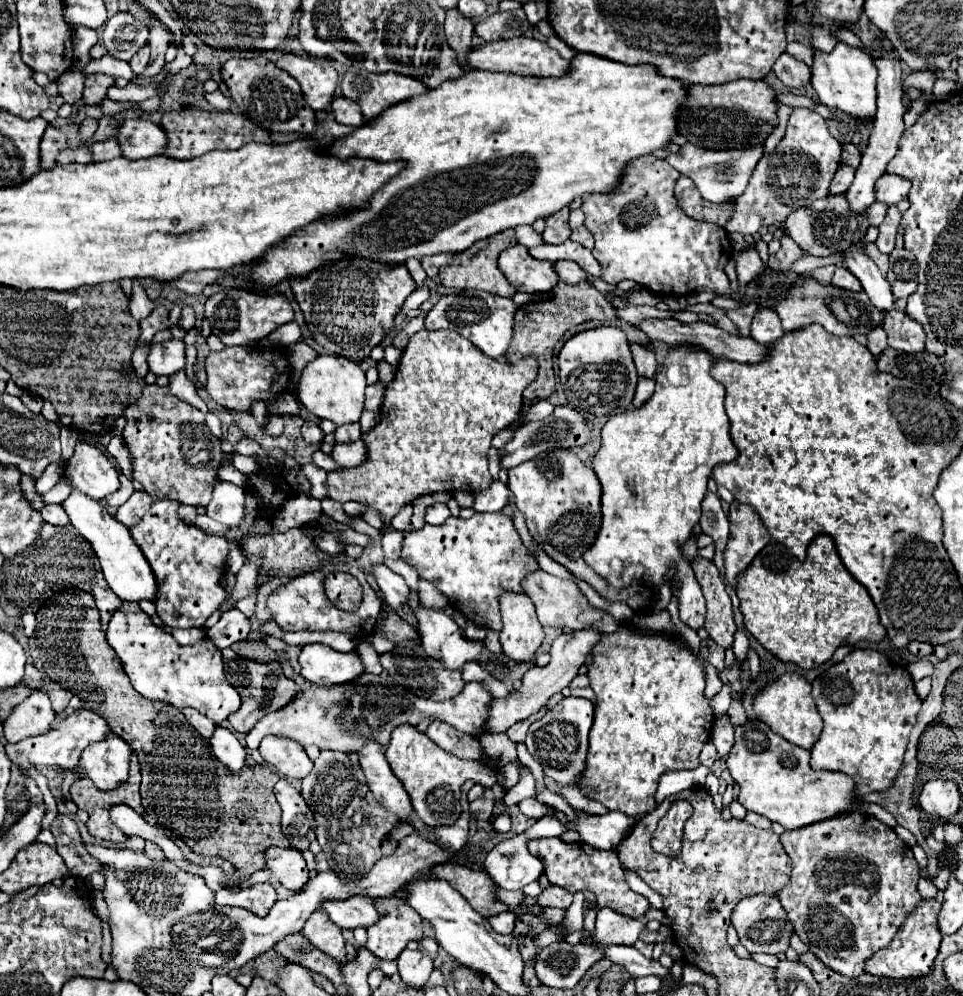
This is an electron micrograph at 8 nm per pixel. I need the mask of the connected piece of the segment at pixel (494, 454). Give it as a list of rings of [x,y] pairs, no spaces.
[[[491,447],[488,450],[487,457],[489,460],[489,472],[493,478],[493,480],[499,479],[499,471],[500,471],[500,463],[501,463],[501,456],[498,453],[498,449]]]

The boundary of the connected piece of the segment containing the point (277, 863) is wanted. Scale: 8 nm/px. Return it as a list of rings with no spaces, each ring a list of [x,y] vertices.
[[[271,846],[265,850],[265,868],[289,890],[301,890],[309,880],[305,858],[299,850]]]

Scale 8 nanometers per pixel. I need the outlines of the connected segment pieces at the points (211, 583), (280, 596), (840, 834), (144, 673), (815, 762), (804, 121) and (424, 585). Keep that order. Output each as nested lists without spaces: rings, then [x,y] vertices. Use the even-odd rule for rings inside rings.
[[[135,490],[131,498],[117,508],[115,520],[131,530],[135,544],[145,554],[159,580],[159,598],[155,606],[165,626],[193,628],[203,626],[227,596],[221,586],[227,540],[211,536],[193,524],[185,524],[177,516],[181,506],[181,502],[171,502],[171,498],[151,498],[145,490]]]
[[[315,570],[315,572],[307,572],[301,574],[293,580],[289,580],[287,584],[279,586],[279,590],[271,592],[267,598],[267,608],[271,612],[271,616],[275,618],[275,622],[283,628],[283,630],[337,630],[337,632],[345,632],[351,634],[355,638],[361,636],[371,636],[373,634],[373,626],[381,614],[383,602],[377,596],[377,592],[369,586],[369,582],[365,580],[365,574],[361,572],[361,586],[363,586],[363,602],[361,608],[357,608],[355,612],[343,612],[339,608],[335,608],[323,588],[323,580],[327,576],[327,570]]]
[[[861,812],[839,814],[839,818],[829,818],[827,822],[803,826],[803,830],[787,830],[781,834],[781,842],[793,860],[793,872],[789,884],[781,888],[777,896],[797,936],[831,970],[847,978],[859,978],[859,974],[865,972],[867,958],[891,944],[899,926],[907,920],[907,914],[923,902],[917,888],[919,868],[911,848],[899,840],[891,826]]]
[[[123,602],[121,608],[113,614],[113,618],[109,620],[109,628],[107,628],[107,642],[117,652],[119,660],[123,664],[123,670],[127,672],[133,688],[145,698],[163,700],[177,708],[187,708],[187,706],[197,708],[201,714],[211,718],[215,724],[223,722],[229,714],[237,712],[241,706],[239,692],[225,680],[221,650],[215,648],[211,640],[199,642],[195,646],[181,646],[179,642],[175,642],[175,638],[171,638],[169,632],[165,632],[161,626],[153,624],[151,618],[139,608],[137,602]]]
[[[853,650],[843,662],[813,680],[811,694],[825,728],[811,750],[811,766],[845,772],[857,784],[857,796],[883,792],[893,784],[921,710],[921,700],[909,686],[911,678],[895,674],[895,670],[901,668],[891,666],[875,650]]]
[[[795,108],[791,112],[787,132],[777,144],[775,152],[761,158],[755,166],[747,190],[737,198],[735,214],[727,222],[727,232],[755,234],[759,228],[785,228],[787,214],[803,206],[803,200],[821,200],[829,196],[829,186],[839,168],[841,144],[829,132],[827,120],[809,108]]]
[[[421,577],[418,595],[420,603],[426,608],[446,610],[449,607],[449,600],[433,584]]]

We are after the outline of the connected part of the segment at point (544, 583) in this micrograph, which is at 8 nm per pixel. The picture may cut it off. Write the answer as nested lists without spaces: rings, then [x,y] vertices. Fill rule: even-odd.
[[[537,568],[535,572],[527,574],[521,582],[523,586],[523,592],[533,600],[535,608],[537,608],[537,616],[539,616],[539,622],[543,626],[567,626],[571,630],[581,630],[581,628],[589,628],[589,626],[597,626],[601,632],[615,632],[617,630],[617,622],[607,614],[607,620],[605,618],[605,612],[597,612],[595,606],[591,606],[587,602],[587,598],[583,596],[583,592],[571,582],[571,580],[563,580],[563,578],[555,578],[551,574],[547,574],[545,570]],[[597,612],[597,614],[593,614]]]

